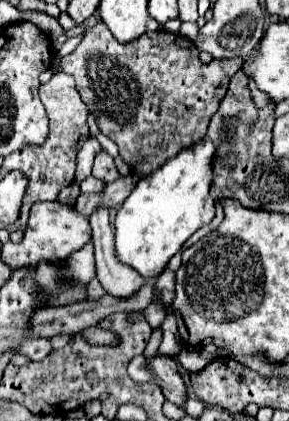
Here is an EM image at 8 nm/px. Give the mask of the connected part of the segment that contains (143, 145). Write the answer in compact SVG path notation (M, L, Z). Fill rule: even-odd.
M99 23L85 31L83 41L77 49L59 61L59 71L75 77L79 93L93 113L103 135L119 145L121 159L131 167L133 173L149 175L161 167L169 157L177 155L183 147L189 147L197 139L203 139L211 117L223 101L229 81L243 65L243 59L213 59L211 63L201 63L199 51L191 39L183 35L173 35L165 29L155 33L143 33L139 39L129 43L119 43L105 23Z

